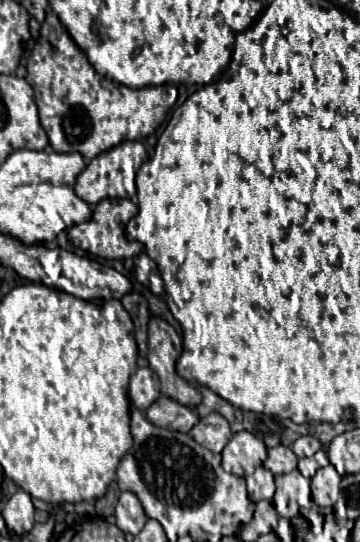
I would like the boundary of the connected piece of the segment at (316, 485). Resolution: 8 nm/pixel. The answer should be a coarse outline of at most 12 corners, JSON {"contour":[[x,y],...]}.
{"contour":[[331,464],[310,480],[312,501],[332,507],[342,494],[341,476]]}

